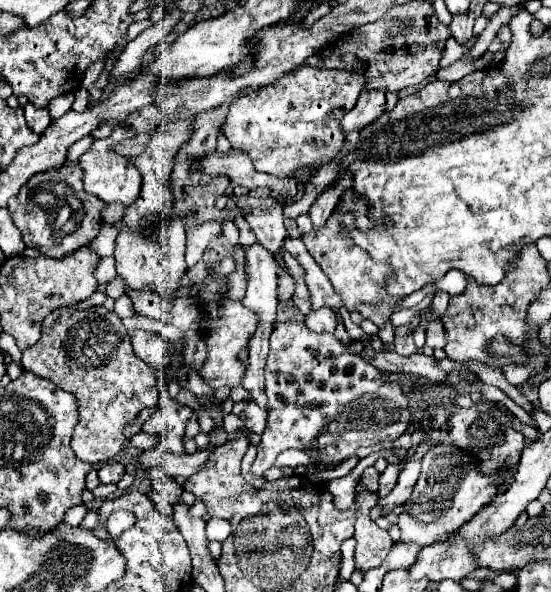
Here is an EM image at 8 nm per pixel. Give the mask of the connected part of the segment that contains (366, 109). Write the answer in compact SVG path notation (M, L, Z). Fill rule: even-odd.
M362 92L356 106L340 120L344 136L348 136L352 130L362 130L370 126L374 120L382 116L384 108L386 108L384 92Z

